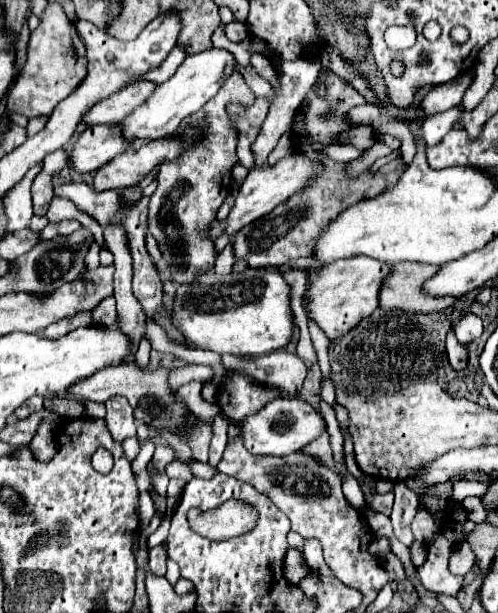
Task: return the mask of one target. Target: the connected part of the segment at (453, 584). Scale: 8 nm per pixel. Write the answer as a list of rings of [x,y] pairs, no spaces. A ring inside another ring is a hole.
[[[440,532],[436,540],[426,544],[426,562],[418,568],[418,574],[422,578],[422,584],[426,590],[430,592],[444,592],[450,596],[456,596],[462,588],[464,576],[454,576],[448,570],[448,558],[454,550],[454,542],[444,538],[444,534]]]

